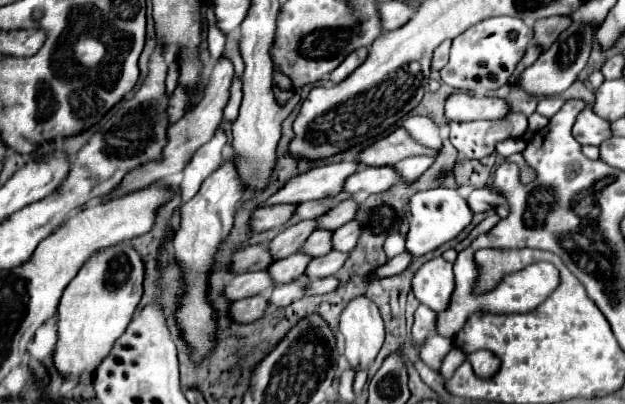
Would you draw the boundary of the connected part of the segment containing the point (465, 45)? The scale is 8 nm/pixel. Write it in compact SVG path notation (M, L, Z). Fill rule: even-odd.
M491 17L453 39L449 63L441 69L441 79L461 91L493 91L509 81L517 63L525 55L529 41L533 39L533 29L515 17Z

